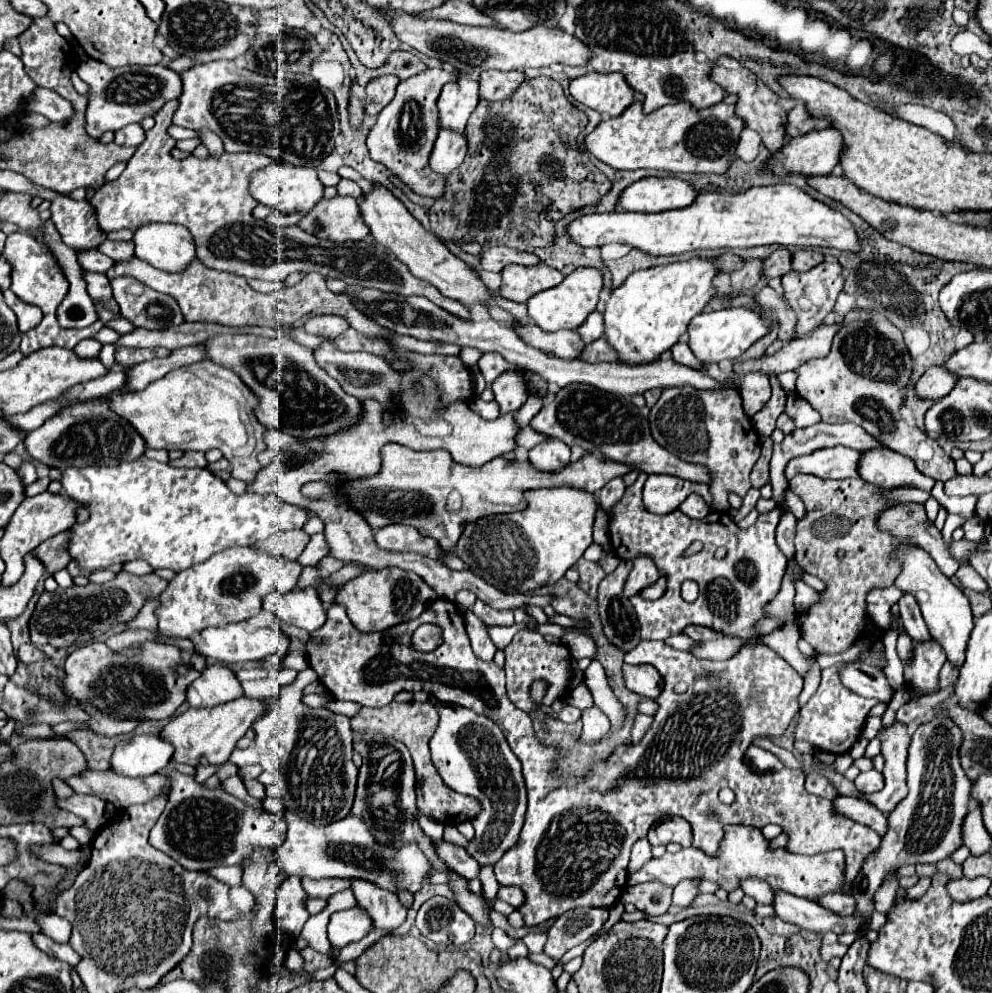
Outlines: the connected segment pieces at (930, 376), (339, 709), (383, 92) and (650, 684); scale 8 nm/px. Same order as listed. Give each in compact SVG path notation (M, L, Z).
M932 366L926 370L926 374L918 380L916 384L916 394L920 398L930 398L930 400L940 400L944 398L954 384L958 382L958 376L946 370L946 366Z
M330 699L327 702L326 708L336 714L342 714L351 718L359 712L361 706L352 701Z
M382 76L382 78L368 82L364 112L368 116L378 116L380 110L394 98L398 84L400 84L400 80L396 76Z
M624 664L622 676L624 676L624 686L634 694L640 694L646 698L656 698L660 694L662 678L658 670L650 664Z

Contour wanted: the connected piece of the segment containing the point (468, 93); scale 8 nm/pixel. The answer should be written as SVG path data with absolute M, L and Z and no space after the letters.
M458 72L456 82L448 82L438 98L440 126L452 130L464 130L470 114L480 102L480 84L468 74Z

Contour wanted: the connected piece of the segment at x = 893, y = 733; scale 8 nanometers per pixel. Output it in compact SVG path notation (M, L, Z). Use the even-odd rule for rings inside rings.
M894 722L890 728L884 728L880 734L882 734L882 756L886 758L884 788L874 794L862 794L860 798L870 802L882 814L890 814L898 806L898 802L904 800L908 794L906 756L908 756L910 736L906 726L900 722Z

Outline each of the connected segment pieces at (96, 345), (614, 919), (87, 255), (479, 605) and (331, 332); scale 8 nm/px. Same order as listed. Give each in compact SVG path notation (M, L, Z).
M86 338L84 342L78 342L78 344L74 346L74 352L76 352L78 358L90 360L90 358L98 358L100 348L102 348L100 342L96 342L96 340L92 340L92 338Z
M617 902L612 907L610 907L608 920L603 926L604 933L608 933L611 928L621 920L621 917L624 913L624 904L621 902Z
M84 250L84 254L78 254L78 262L84 270L98 274L106 274L114 266L114 262L108 256L100 254L100 250Z
M476 600L472 612L486 624L486 626L510 626L514 624L514 616L508 610L494 610L486 602Z
M320 316L320 318L310 318L304 324L304 330L314 336L322 336L326 340L334 340L340 336L344 330L348 330L348 322L340 316Z

